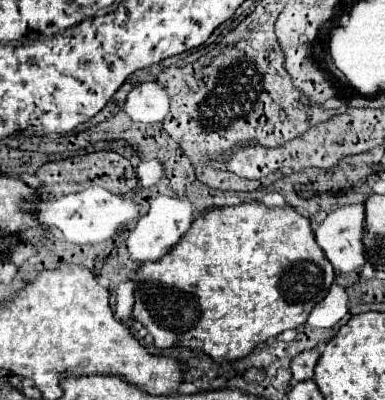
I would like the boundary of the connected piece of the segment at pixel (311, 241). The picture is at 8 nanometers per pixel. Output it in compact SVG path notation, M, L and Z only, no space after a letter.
M259 201L251 203L241 203L237 207L223 207L223 209L209 209L205 215L197 217L191 223L191 229L179 239L179 243L169 251L169 255L163 255L159 261L147 261L139 265L137 269L137 279L135 279L135 305L131 317L139 321L147 333L153 337L153 345L157 349L169 349L169 347L187 347L191 351L203 351L209 355L215 363L233 363L237 359L247 357L257 345L265 343L271 337L277 337L279 333L287 329L299 329L305 325L309 311L325 297L325 291L329 291L333 283L333 267L325 259L321 247L315 241L311 223L305 215L301 215L295 207L285 205L285 207L267 207Z

